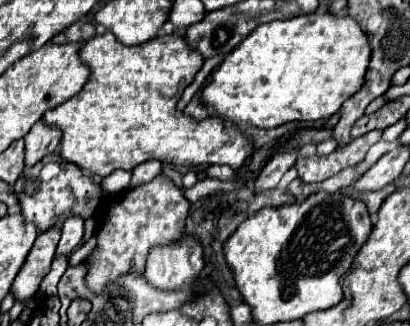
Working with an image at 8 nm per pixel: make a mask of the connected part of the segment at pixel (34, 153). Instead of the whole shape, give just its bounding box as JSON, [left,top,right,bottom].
[26,121,60,167]

